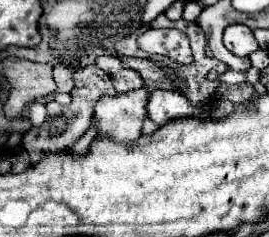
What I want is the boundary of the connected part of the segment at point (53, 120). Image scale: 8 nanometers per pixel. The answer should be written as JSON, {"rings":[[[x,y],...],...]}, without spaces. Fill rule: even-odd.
{"rings":[[[87,65],[87,67],[77,67],[73,71],[73,81],[75,81],[75,89],[73,89],[73,101],[69,105],[59,105],[59,103],[47,103],[47,119],[45,123],[39,127],[37,135],[33,137],[33,129],[25,133],[23,141],[25,141],[25,149],[31,153],[51,153],[51,151],[69,151],[73,147],[73,143],[89,129],[91,125],[91,117],[93,117],[93,107],[95,103],[103,97],[103,95],[117,95],[111,77],[101,71],[95,65]]]}

